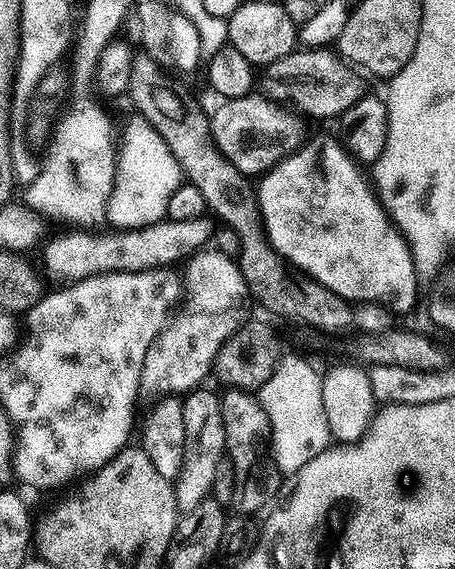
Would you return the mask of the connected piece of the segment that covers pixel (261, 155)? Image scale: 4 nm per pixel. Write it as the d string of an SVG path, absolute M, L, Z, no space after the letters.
M263 94L224 100L210 112L212 142L243 176L259 178L277 160L300 147L305 133L303 134L304 124L299 118L301 119L291 107L270 100Z

